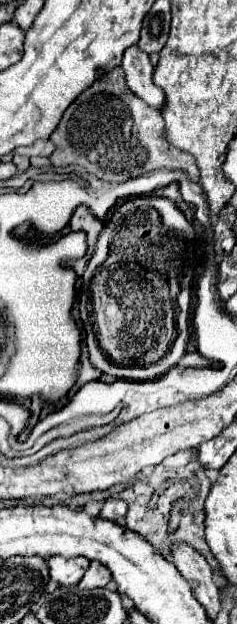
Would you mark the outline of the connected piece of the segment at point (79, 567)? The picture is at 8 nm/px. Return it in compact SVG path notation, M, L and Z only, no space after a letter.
M51 557L49 559L49 569L51 569L51 579L55 579L59 585L75 585L81 581L83 573L89 567L87 557Z

